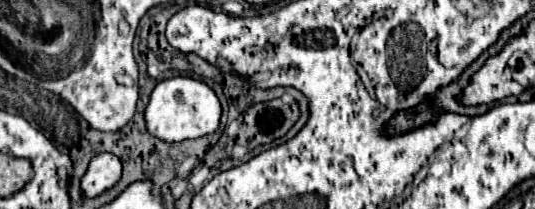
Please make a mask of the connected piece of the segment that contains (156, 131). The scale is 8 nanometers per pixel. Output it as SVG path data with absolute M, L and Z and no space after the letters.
M173 77L159 81L145 109L147 131L169 143L212 134L219 127L219 119L221 119L221 103L217 95L203 81L195 81L191 77Z

